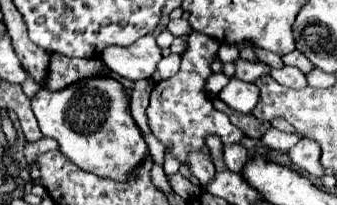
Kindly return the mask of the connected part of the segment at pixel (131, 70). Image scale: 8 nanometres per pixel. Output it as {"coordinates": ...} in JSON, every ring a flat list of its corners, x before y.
{"coordinates":[[145,35,131,47,107,47,107,51,103,51,101,55,103,63,115,75,133,81,149,79,155,73,161,57,161,47,155,43,155,35]]}

